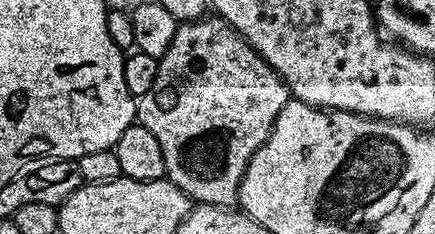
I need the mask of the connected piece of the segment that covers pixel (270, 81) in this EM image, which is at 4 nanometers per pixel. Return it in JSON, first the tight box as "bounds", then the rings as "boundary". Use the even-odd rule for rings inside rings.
{"bounds":[136,17,290,208],"boundary":[[[205,17],[196,19],[192,23],[180,23],[174,33],[174,41],[170,41],[170,49],[159,61],[158,77],[154,77],[153,87],[145,95],[139,96],[136,104],[136,117],[139,126],[150,129],[150,133],[154,133],[158,145],[162,145],[165,176],[175,187],[182,189],[182,193],[186,193],[193,204],[209,203],[231,208],[240,198],[240,182],[246,173],[246,165],[250,165],[250,157],[254,157],[254,153],[264,144],[266,137],[270,137],[278,113],[282,113],[282,109],[288,104],[290,98],[288,86],[285,85],[278,73],[274,73],[274,69],[268,62],[225,19],[219,17]]]}

